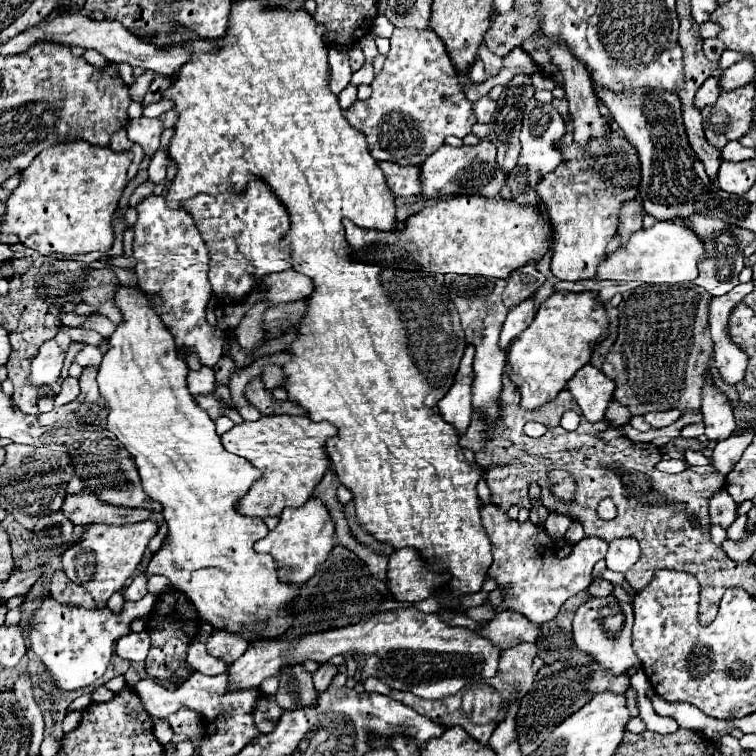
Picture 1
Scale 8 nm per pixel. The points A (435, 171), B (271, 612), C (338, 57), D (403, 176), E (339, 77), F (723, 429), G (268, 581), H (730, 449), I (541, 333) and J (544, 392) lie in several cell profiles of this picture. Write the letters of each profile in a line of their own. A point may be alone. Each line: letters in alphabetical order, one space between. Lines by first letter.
A
B G
C E
D
F
H
I J

